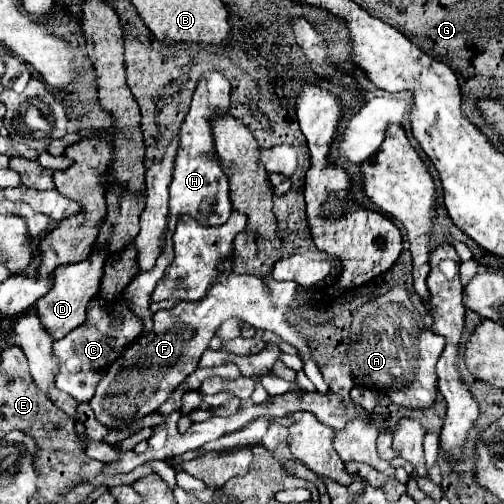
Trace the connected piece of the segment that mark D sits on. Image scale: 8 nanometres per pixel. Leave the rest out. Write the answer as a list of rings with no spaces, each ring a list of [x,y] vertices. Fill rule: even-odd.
[[[100,250],[100,252],[94,252],[92,256],[88,256],[82,262],[64,264],[64,266],[60,266],[60,268],[54,270],[54,288],[44,298],[40,298],[36,302],[36,314],[38,314],[44,330],[48,332],[48,336],[52,340],[64,338],[80,322],[86,320],[86,306],[88,306],[90,298],[100,288],[100,280],[104,276],[104,264],[106,264],[106,260],[108,260],[108,250]]]

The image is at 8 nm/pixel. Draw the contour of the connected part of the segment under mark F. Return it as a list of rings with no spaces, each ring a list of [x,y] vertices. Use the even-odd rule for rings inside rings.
[[[230,274],[228,282],[214,284],[208,294],[198,302],[180,302],[170,310],[160,310],[154,314],[154,328],[144,332],[134,340],[122,356],[110,366],[104,380],[98,384],[90,406],[96,414],[96,420],[108,430],[120,430],[126,424],[134,424],[144,416],[156,412],[168,396],[178,388],[178,384],[196,370],[202,352],[208,348],[208,342],[214,338],[216,328],[228,318],[240,318],[256,330],[276,332],[282,340],[298,348],[300,358],[304,360],[303,371],[314,382],[318,392],[328,392],[328,386],[320,376],[320,371],[311,358],[311,351],[304,338],[296,334],[294,326],[288,324],[288,312],[294,300],[298,284],[296,282],[276,282],[274,278],[258,276],[238,276]]]

